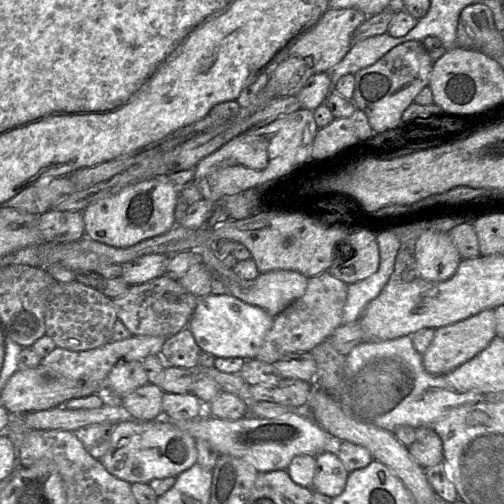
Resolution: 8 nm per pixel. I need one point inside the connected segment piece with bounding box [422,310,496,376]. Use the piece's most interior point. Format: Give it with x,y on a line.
453,345

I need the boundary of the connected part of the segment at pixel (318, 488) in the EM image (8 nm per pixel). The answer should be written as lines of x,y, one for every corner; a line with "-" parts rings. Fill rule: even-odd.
323,452
315,457
315,475
311,489
333,499
344,491
348,475
349,472
337,455

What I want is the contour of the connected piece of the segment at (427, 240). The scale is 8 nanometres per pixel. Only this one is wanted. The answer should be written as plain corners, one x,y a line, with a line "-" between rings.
425,231
413,245
413,256
420,278
430,282
449,280
461,262
461,256
448,233

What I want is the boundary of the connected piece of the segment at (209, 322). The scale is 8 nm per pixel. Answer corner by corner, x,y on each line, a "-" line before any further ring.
209,294
198,298
198,304
187,325
197,345
203,352
216,358
255,359
267,333
272,328
274,317
257,306
247,304
227,295

